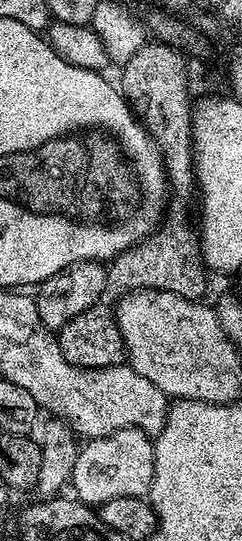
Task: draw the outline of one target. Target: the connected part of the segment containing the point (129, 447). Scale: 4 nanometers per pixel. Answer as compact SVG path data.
M119 429L105 437L94 437L81 444L70 482L75 500L89 507L99 507L110 499L147 498L154 479L153 444L153 438L141 429Z

